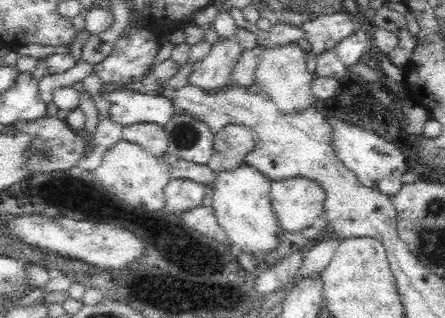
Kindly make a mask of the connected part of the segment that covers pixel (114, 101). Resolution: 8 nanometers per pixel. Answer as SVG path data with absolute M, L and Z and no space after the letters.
M123 86L100 96L106 96L111 103L108 118L122 127L141 122L157 124L163 128L179 111L162 94L126 90Z

